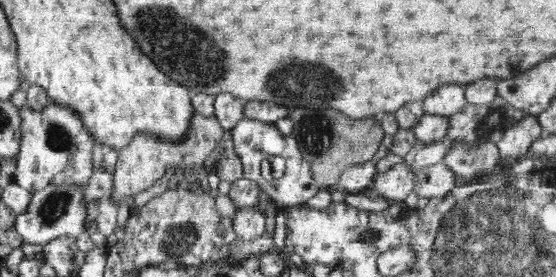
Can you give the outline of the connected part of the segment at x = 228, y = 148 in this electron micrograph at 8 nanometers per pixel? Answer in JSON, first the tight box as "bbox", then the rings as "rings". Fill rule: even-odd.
{"bbox":[204,131,243,182],"rings":[[[230,131],[224,133],[223,139],[207,159],[204,175],[219,175],[222,181],[232,182],[243,178],[243,165],[235,151]]]}

